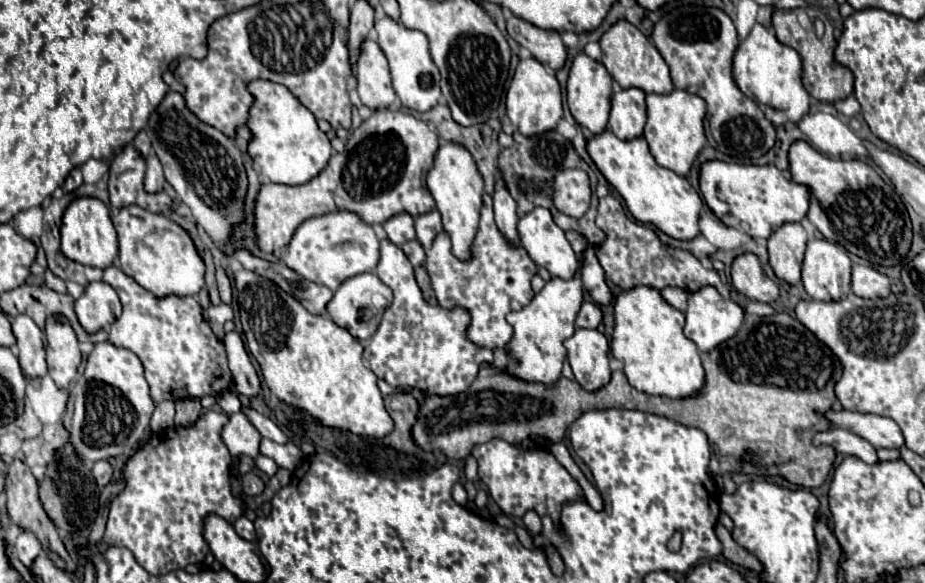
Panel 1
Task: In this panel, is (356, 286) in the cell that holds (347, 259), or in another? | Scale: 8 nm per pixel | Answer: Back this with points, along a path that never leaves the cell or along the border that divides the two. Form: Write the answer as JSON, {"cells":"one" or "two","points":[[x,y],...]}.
{"cells":"two","points":[[334,292],[347,279],[350,279],[355,275],[360,275],[361,273],[374,272]]}

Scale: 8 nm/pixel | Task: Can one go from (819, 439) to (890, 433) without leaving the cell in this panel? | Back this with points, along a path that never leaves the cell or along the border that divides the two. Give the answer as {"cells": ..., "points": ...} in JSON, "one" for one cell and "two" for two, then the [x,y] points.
{"cells":"two","points":[[831,427],[848,429],[869,441],[876,448]]}

